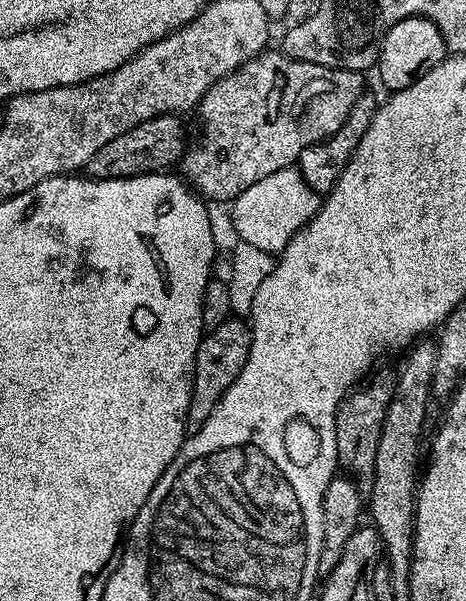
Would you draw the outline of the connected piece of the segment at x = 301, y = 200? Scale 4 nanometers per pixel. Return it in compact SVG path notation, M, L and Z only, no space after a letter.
M295 166L283 168L258 180L236 197L231 206L232 223L239 240L274 255L281 252L293 235L319 211L321 200Z

